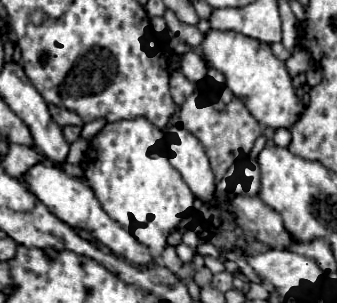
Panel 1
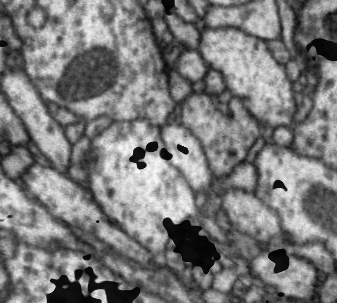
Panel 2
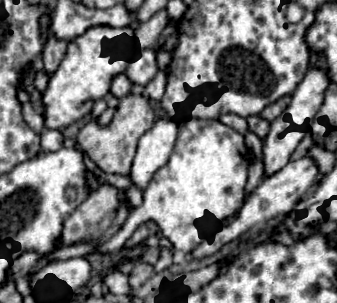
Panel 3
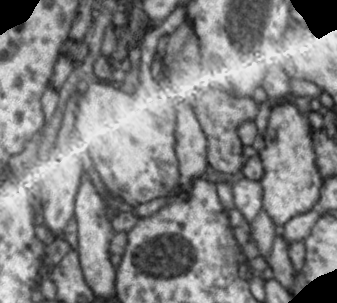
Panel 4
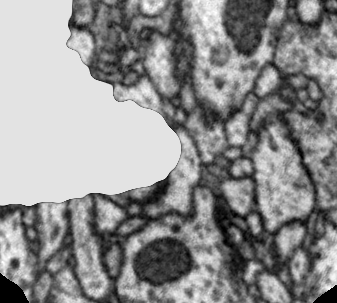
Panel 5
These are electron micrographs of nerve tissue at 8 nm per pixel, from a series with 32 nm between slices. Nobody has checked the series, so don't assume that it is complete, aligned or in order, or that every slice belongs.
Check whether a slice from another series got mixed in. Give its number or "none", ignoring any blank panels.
none

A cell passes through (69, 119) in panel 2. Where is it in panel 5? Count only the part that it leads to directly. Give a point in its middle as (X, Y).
(112, 257)

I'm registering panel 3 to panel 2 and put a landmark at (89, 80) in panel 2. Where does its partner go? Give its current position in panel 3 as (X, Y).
(244, 77)

